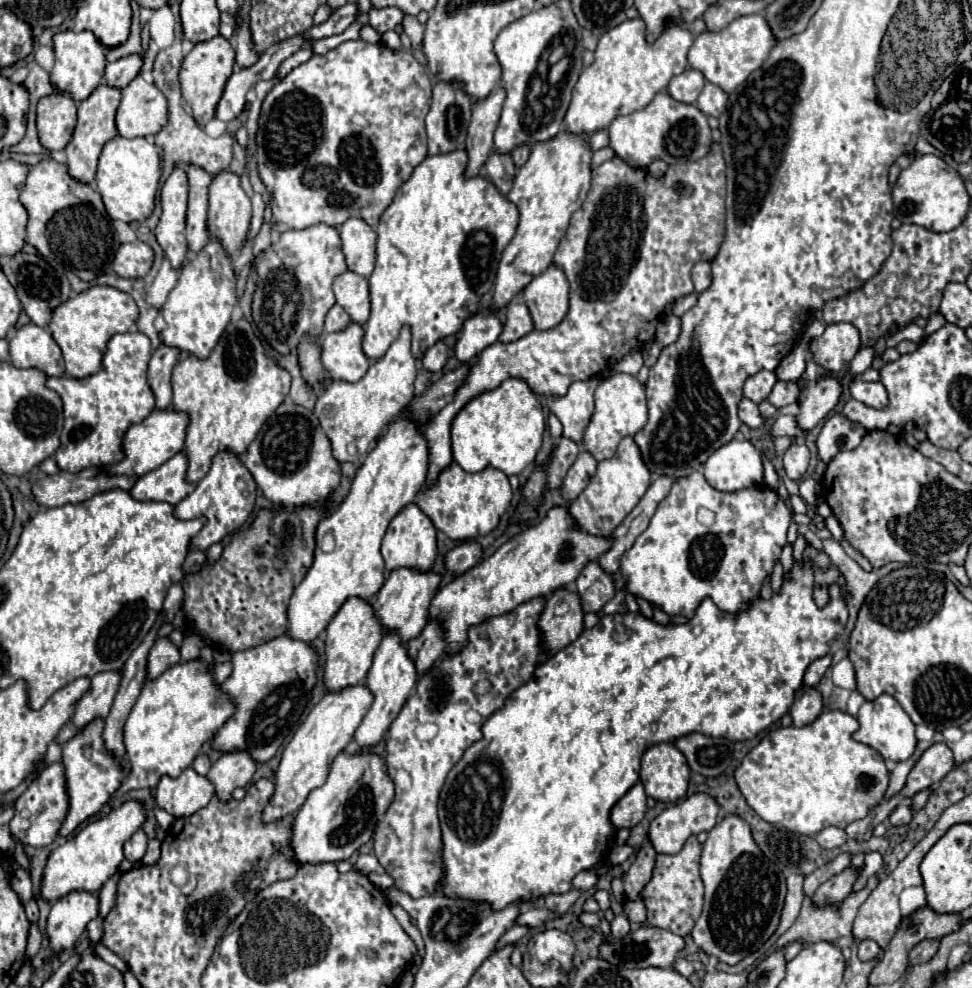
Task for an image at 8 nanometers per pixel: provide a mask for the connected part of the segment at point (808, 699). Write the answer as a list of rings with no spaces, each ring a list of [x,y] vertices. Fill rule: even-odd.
[[[802,686],[800,696],[794,700],[794,704],[790,708],[790,716],[794,720],[794,726],[806,726],[806,724],[814,722],[820,716],[822,708],[824,708],[822,694],[816,688]]]

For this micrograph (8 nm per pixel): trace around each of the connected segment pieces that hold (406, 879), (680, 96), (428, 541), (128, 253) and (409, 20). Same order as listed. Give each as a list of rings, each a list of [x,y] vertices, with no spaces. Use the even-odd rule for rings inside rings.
[[[534,598],[526,604],[520,604],[516,610],[490,618],[488,622],[480,626],[472,626],[468,632],[470,644],[456,656],[444,656],[434,662],[430,672],[418,678],[416,692],[410,696],[410,700],[404,704],[398,718],[392,722],[388,730],[388,750],[386,750],[386,764],[390,778],[396,776],[398,770],[406,770],[410,776],[410,788],[404,792],[398,792],[394,802],[390,804],[382,828],[376,828],[374,832],[374,854],[378,862],[384,866],[386,874],[390,874],[396,882],[396,888],[402,892],[408,892],[412,898],[422,898],[424,894],[434,894],[442,880],[442,833],[438,817],[438,796],[444,786],[450,768],[462,758],[464,750],[478,742],[482,738],[480,726],[482,722],[496,710],[502,708],[504,700],[520,688],[528,678],[532,676],[536,662],[542,664],[546,660],[542,648],[540,648],[540,632],[538,632],[538,616],[542,614],[544,598]],[[434,722],[438,726],[438,734],[432,740],[420,740],[416,734],[416,728],[422,724]],[[392,830],[394,834],[386,838],[386,832]]]
[[[686,68],[682,74],[674,76],[668,84],[668,94],[678,100],[678,102],[684,102],[684,104],[694,104],[700,90],[704,88],[704,76],[698,72],[698,70],[692,70],[692,68]]]
[[[408,504],[388,526],[388,532],[382,540],[382,558],[386,564],[386,574],[390,574],[396,568],[410,568],[416,572],[430,572],[434,566],[434,560],[438,556],[436,548],[436,528],[432,520],[416,506]]]
[[[136,240],[122,244],[114,256],[112,268],[122,278],[142,278],[148,274],[154,260],[154,252],[148,244]]]
[[[404,16],[402,20],[402,26],[404,26],[404,32],[410,36],[412,40],[412,48],[420,48],[422,44],[422,34],[424,34],[424,26],[414,18],[414,16]]]

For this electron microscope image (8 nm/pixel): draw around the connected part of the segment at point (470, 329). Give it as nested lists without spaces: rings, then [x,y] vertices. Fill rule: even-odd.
[[[486,310],[484,314],[476,314],[468,318],[458,334],[458,344],[454,348],[456,358],[458,360],[476,358],[478,352],[482,352],[484,348],[488,348],[498,340],[500,330],[502,330],[502,324],[494,314],[494,310]]]

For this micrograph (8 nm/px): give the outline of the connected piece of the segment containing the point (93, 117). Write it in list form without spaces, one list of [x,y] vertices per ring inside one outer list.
[[[98,86],[84,102],[78,104],[78,124],[74,128],[74,136],[72,136],[70,144],[64,148],[64,152],[68,156],[68,160],[66,160],[68,174],[74,180],[84,182],[84,184],[94,182],[100,150],[108,140],[112,140],[118,134],[116,124],[114,124],[114,114],[116,114],[118,104],[120,104],[120,90],[110,88],[110,86]]]

